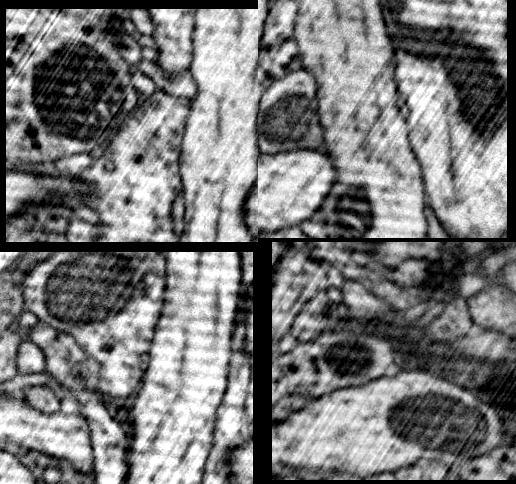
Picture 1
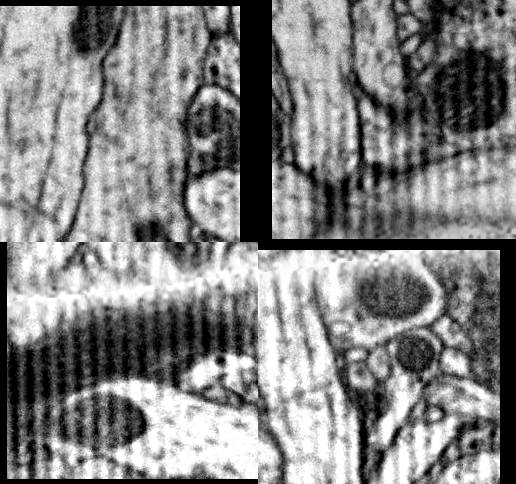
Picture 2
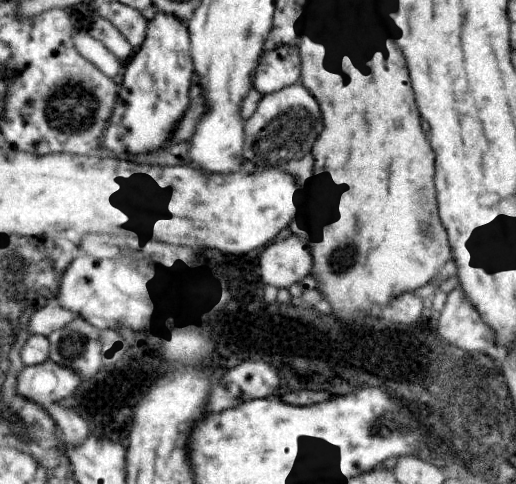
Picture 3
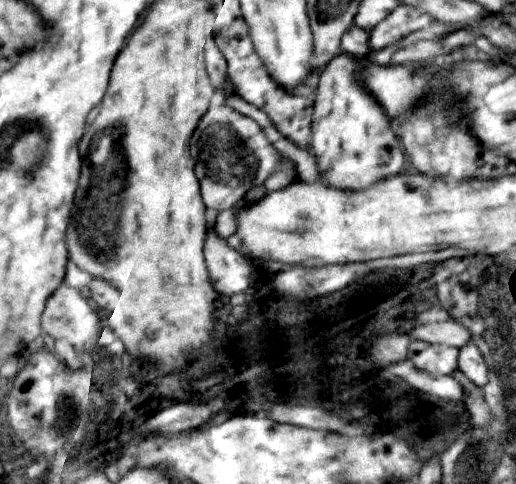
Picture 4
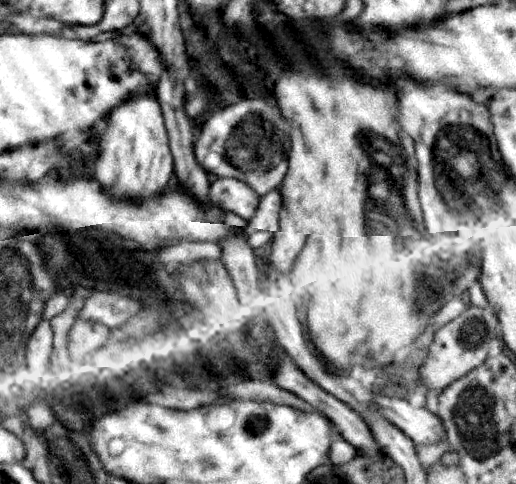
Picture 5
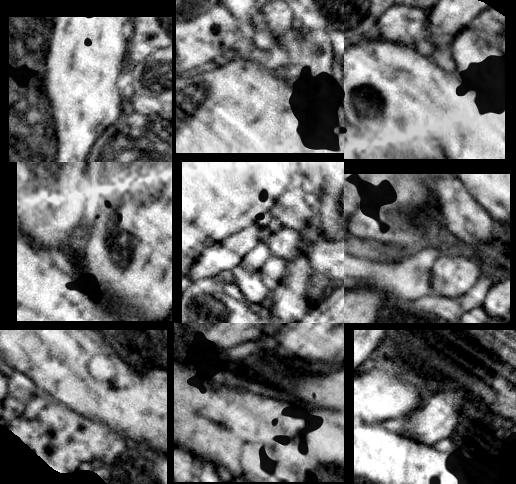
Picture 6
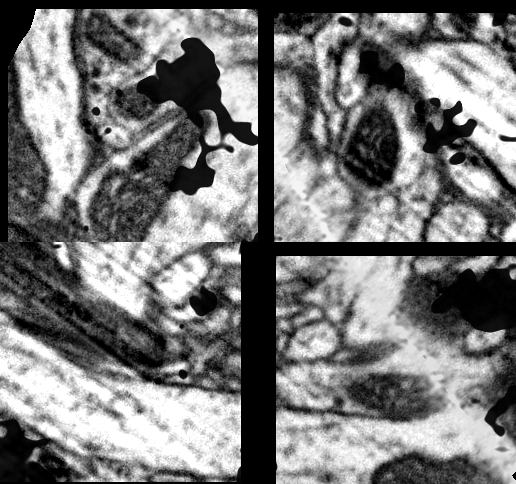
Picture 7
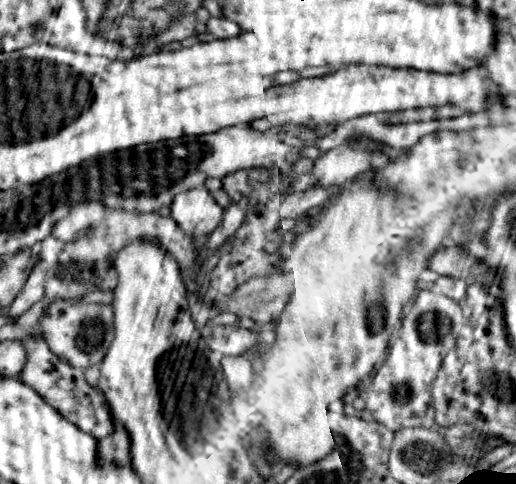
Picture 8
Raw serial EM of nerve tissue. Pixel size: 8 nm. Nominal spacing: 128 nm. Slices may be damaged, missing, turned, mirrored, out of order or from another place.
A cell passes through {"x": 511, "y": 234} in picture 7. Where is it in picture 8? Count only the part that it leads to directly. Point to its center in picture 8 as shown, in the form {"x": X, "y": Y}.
{"x": 9, "y": 359}

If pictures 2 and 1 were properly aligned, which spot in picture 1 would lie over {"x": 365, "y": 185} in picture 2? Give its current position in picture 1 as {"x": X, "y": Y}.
{"x": 180, "y": 198}

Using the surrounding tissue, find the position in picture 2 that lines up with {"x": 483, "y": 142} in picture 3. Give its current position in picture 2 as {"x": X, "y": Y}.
{"x": 26, "y": 147}

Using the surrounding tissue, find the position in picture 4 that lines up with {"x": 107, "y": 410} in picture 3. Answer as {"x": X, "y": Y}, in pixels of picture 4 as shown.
{"x": 402, "y": 427}

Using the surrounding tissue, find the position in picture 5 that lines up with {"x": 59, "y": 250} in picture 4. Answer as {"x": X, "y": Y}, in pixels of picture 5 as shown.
{"x": 488, "y": 261}

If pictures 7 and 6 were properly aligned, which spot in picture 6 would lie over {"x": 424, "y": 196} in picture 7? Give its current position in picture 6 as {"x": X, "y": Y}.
{"x": 426, "y": 243}

